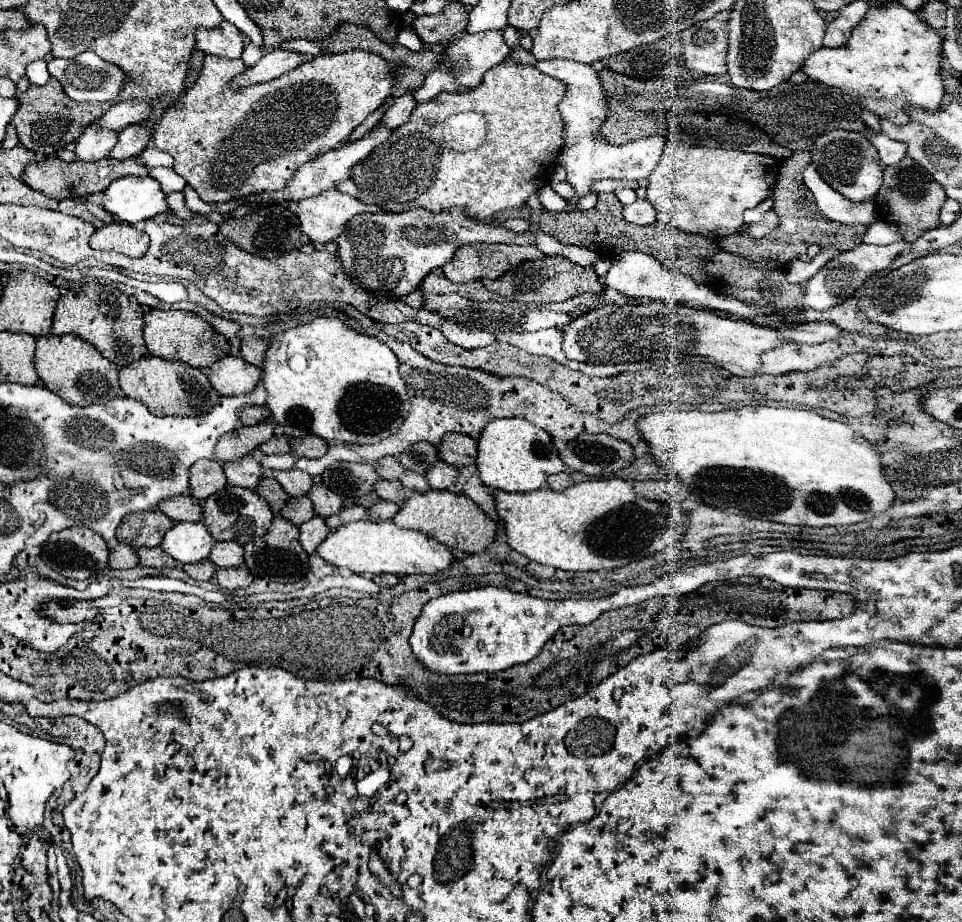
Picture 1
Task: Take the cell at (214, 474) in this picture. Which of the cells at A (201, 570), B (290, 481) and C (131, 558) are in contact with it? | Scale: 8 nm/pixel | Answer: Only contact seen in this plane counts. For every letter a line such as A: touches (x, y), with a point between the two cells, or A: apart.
A: apart
B: apart
C: apart

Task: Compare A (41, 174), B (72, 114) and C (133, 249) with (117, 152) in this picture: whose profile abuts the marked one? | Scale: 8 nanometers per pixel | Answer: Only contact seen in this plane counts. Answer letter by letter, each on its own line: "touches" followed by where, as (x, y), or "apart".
A: touches (123, 159)
B: apart
C: apart

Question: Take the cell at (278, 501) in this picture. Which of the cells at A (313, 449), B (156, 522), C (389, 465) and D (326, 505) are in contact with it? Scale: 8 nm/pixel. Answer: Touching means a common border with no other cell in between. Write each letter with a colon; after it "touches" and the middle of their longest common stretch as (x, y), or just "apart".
A: apart
B: apart
C: apart
D: apart

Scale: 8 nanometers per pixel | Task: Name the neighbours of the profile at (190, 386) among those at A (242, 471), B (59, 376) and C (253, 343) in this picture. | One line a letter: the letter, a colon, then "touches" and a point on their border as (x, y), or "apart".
A: apart
B: touches (119, 382)
C: apart

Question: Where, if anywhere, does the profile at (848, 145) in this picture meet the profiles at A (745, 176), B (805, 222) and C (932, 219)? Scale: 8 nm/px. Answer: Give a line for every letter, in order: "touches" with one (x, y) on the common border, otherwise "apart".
A: apart
B: touches (810, 155)
C: touches (881, 184)

